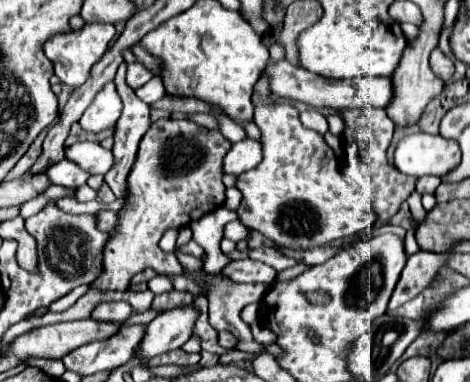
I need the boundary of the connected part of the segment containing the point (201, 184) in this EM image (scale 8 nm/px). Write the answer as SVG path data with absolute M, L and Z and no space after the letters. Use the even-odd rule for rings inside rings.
M161 118L151 124L145 132L135 164L127 176L127 192L125 204L121 212L117 212L115 230L109 234L109 240L103 248L103 272L89 286L93 290L127 290L131 278L145 270L153 268L159 274L183 274L183 266L179 264L175 254L165 254L159 248L159 240L167 228L189 226L199 220L207 212L223 206L225 202L225 184L223 184L223 158L229 152L231 142L225 140L217 130L203 128L187 118Z

